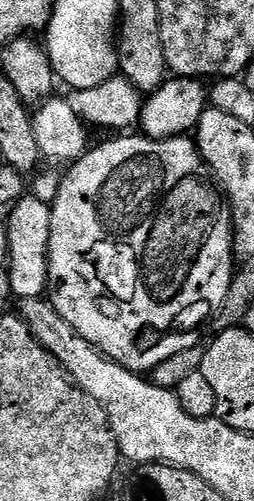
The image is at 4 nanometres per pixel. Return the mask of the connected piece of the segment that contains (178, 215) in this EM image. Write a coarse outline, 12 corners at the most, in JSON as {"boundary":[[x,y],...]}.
{"boundary":[[187,135],[89,147],[47,299],[137,374],[201,343],[232,211]]}

